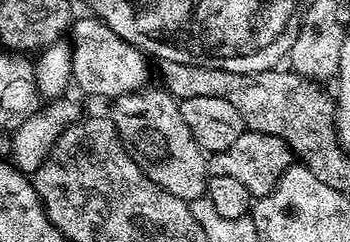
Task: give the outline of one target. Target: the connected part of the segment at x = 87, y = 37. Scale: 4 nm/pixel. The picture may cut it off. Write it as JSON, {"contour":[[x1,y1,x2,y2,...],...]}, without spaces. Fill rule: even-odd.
{"contour":[[90,16,74,22,68,32,68,40,72,44,71,71,73,84,83,89,90,97,110,97,117,99,128,93,137,93,150,77,150,69,146,66,147,54,136,48,130,41,120,39,112,27,102,22,101,17]]}

